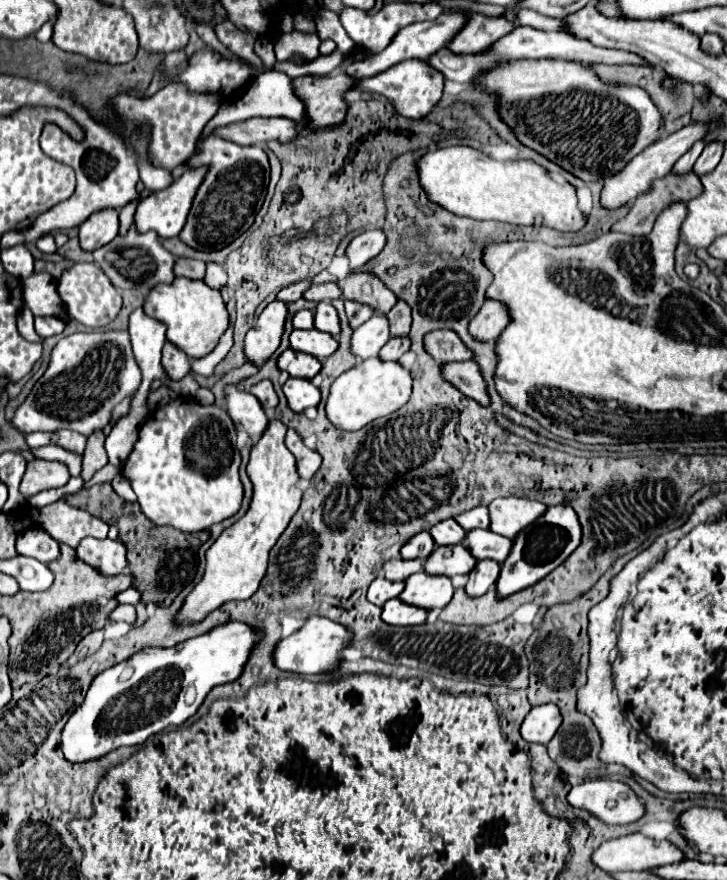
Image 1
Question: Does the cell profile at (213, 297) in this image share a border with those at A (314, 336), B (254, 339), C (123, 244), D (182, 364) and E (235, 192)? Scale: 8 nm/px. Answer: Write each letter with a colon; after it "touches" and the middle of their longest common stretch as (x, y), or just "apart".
A: apart
B: apart
C: touches (160, 284)
D: touches (180, 349)
E: apart

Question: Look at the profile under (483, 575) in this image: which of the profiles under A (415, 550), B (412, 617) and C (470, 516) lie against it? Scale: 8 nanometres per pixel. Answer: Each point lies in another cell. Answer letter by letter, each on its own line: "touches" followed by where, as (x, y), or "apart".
A: apart
B: apart
C: apart

